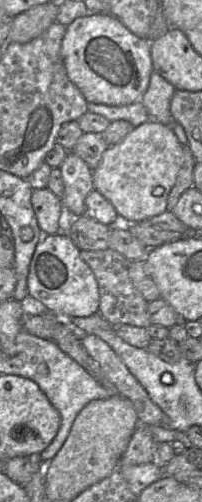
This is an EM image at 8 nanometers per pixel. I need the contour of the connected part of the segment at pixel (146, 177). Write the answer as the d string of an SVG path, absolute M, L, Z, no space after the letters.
M149 120L135 127L124 139L110 146L103 153L98 167L93 170L94 189L112 203L118 213L120 223L137 224L167 210L167 198L183 164L184 147L170 125Z

